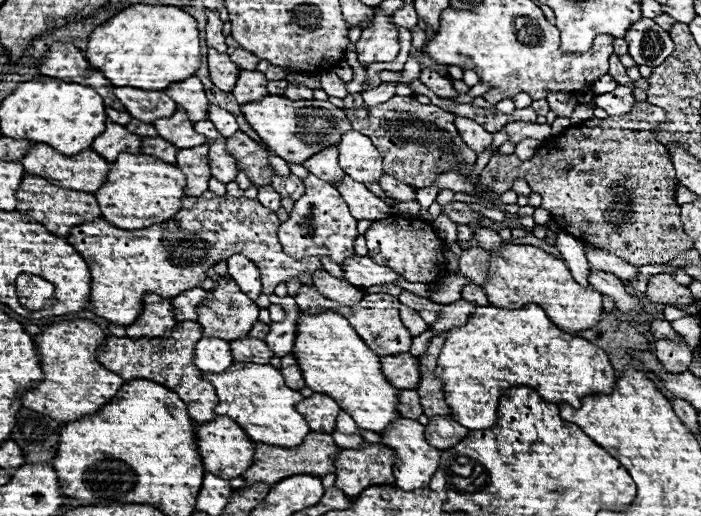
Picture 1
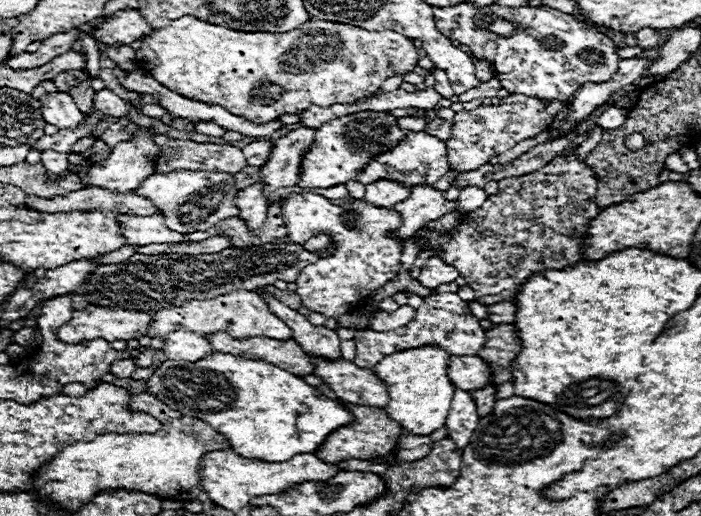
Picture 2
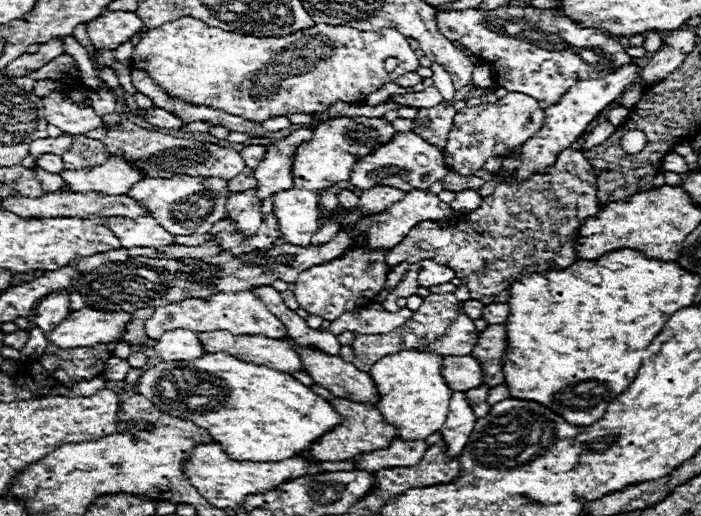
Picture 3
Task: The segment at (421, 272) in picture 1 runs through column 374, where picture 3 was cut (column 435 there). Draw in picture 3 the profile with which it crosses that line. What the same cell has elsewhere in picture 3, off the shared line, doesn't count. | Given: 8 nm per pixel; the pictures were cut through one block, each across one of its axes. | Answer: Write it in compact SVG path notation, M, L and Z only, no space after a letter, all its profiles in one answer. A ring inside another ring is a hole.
M568 148L558 156L556 166L548 174L538 174L532 180L516 186L498 184L496 192L492 196L486 196L480 208L462 216L454 226L442 228L438 222L420 222L398 246L390 250L390 254L386 254L386 262L388 266L398 266L404 260L414 264L430 258L442 266L452 268L462 278L462 284L466 284L470 292L476 294L476 300L488 296L498 298L502 290L508 290L508 282L522 274L562 270L578 260L574 254L574 240L578 234L576 230L588 216L598 214L600 204L596 192L594 168L588 164L582 152Z

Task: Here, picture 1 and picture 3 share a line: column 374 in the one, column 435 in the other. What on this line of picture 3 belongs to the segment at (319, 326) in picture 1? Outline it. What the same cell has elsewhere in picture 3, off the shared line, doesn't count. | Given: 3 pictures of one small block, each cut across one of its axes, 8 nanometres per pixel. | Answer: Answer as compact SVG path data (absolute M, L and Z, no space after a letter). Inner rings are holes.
M418 350L396 352L384 356L368 374L372 376L380 400L378 410L398 430L398 438L402 440L426 440L430 434L438 432L448 414L448 402L452 398L452 390L446 386L440 374L442 356Z

